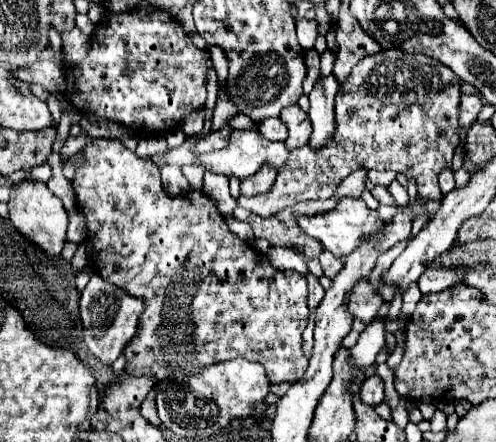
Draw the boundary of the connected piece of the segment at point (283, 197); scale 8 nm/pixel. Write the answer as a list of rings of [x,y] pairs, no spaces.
[[[390,49],[378,55],[364,57],[348,75],[348,79],[340,85],[340,93],[336,95],[334,115],[336,129],[326,145],[314,149],[310,143],[296,147],[290,151],[284,167],[278,169],[276,183],[270,191],[254,197],[238,197],[238,205],[250,209],[260,217],[272,217],[284,207],[292,207],[302,201],[318,201],[330,199],[334,195],[336,185],[346,179],[356,169],[378,169],[378,171],[394,171],[406,175],[408,179],[418,181],[418,193],[430,199],[442,197],[438,187],[438,173],[452,163],[452,155],[458,143],[458,101],[460,101],[460,79],[448,71],[448,67],[436,63],[436,59],[428,55],[408,55],[400,49]]]

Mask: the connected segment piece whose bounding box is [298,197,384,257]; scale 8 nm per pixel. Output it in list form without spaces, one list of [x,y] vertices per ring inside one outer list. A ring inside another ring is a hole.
[[[342,197],[338,201],[338,205],[334,209],[330,209],[326,215],[316,215],[316,217],[298,217],[298,225],[300,229],[308,235],[318,239],[332,255],[336,257],[346,257],[350,255],[368,235],[376,233],[384,223],[378,217],[378,213],[374,213],[372,209],[366,207],[366,203],[362,199],[350,199],[350,197]]]

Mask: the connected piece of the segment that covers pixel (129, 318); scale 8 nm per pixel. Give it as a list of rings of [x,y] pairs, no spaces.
[[[100,275],[90,277],[80,297],[80,315],[84,325],[84,341],[100,363],[112,365],[118,359],[124,345],[134,337],[142,311],[144,311],[144,299],[128,295],[126,291],[122,291],[114,283],[108,283]]]

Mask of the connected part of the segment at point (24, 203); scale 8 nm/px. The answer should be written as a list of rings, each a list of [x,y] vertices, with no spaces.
[[[22,181],[10,189],[8,199],[8,213],[14,227],[32,243],[36,243],[46,255],[54,257],[60,255],[66,243],[66,227],[68,227],[68,213],[62,201],[40,181]]]

